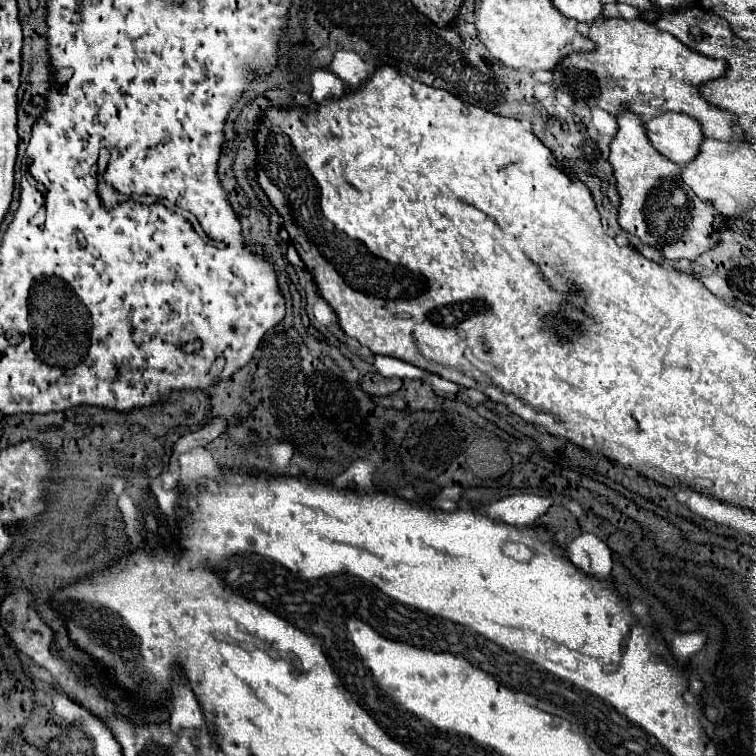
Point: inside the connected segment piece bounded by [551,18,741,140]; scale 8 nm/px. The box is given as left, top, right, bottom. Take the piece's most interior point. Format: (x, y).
(652, 72)

